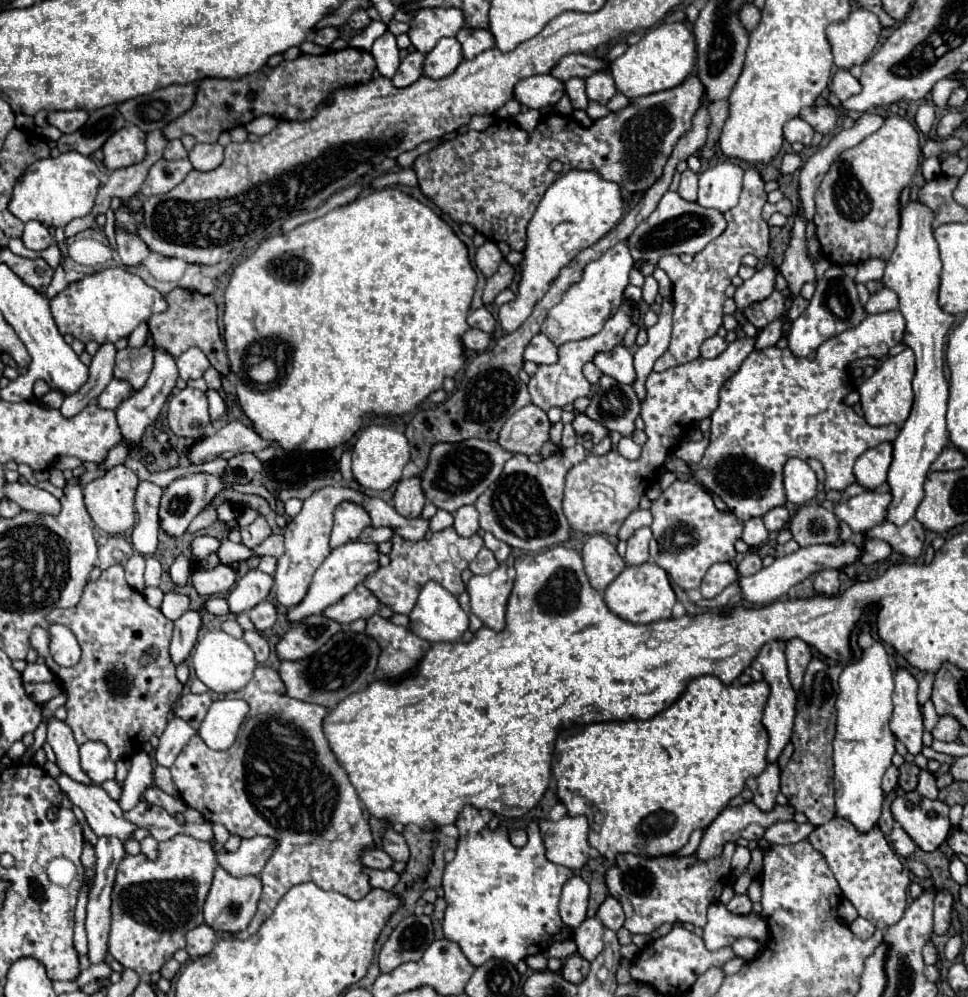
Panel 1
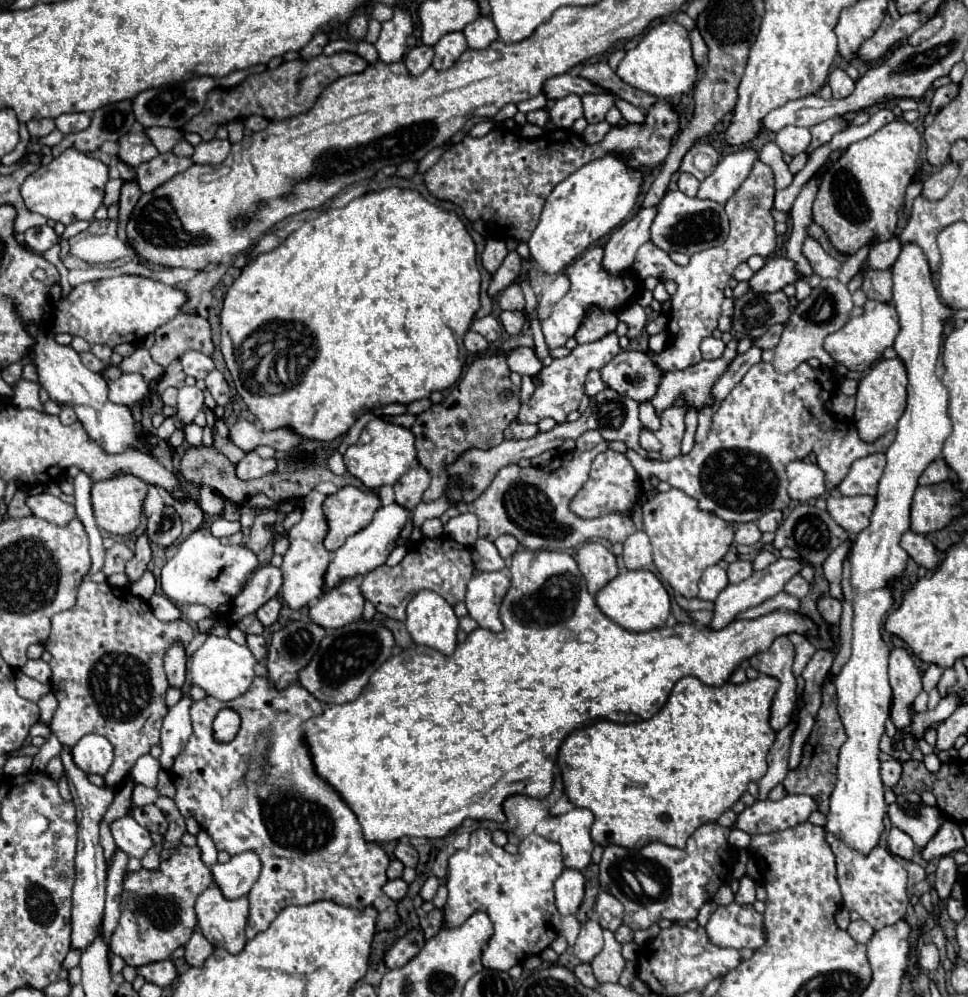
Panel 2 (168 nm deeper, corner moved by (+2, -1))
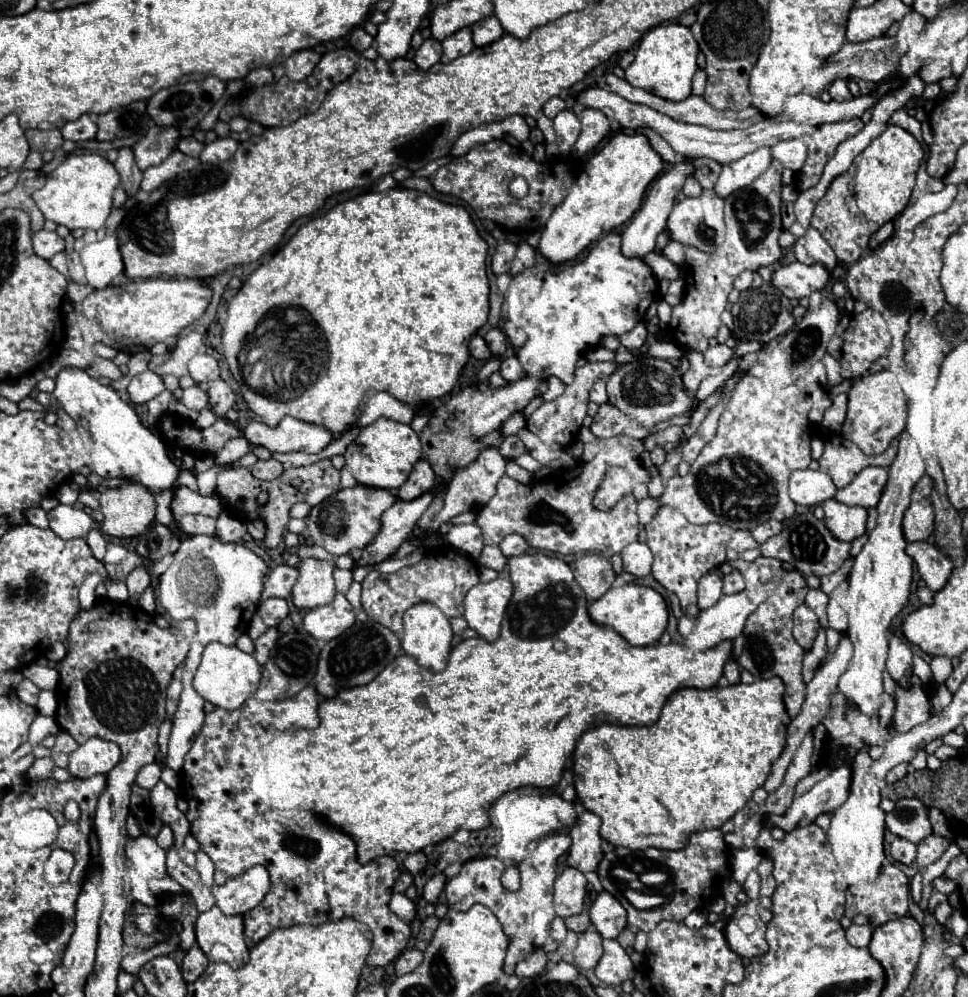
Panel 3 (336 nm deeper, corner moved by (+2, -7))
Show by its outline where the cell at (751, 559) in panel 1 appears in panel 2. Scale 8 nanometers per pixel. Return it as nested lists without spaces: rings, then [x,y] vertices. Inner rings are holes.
[[[736,561],[736,563],[730,563],[730,567],[728,567],[730,583],[740,583],[746,577],[750,577],[750,573],[754,573],[750,561]]]

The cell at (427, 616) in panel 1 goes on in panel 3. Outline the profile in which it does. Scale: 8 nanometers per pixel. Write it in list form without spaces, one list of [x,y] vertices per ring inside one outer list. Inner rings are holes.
[[[428,601],[416,603],[404,613],[404,637],[402,637],[402,649],[412,655],[420,665],[430,667],[432,671],[442,671],[448,665],[448,655],[452,649],[452,625],[450,619]]]

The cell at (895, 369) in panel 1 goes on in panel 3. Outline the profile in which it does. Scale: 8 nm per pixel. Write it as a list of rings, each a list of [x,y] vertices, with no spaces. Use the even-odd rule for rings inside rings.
[[[882,369],[866,377],[860,377],[858,381],[854,381],[848,397],[848,415],[842,427],[844,437],[854,441],[866,455],[880,455],[882,451],[886,451],[890,441],[898,437],[906,427],[908,405],[896,381],[896,375],[888,369]]]

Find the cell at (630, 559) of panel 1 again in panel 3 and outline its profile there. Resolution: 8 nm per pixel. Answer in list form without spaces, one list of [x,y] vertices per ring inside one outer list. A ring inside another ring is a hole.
[[[634,541],[622,549],[622,559],[624,559],[624,571],[636,575],[636,577],[646,577],[650,575],[650,565],[652,565],[652,551],[646,543]]]

